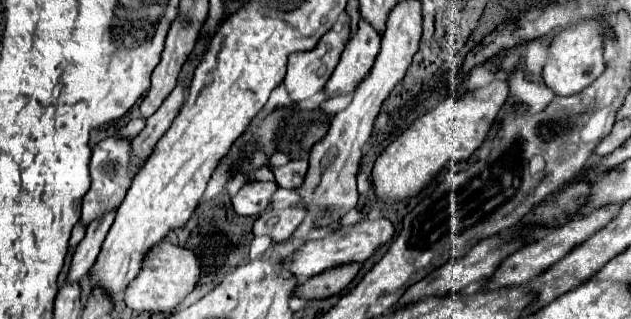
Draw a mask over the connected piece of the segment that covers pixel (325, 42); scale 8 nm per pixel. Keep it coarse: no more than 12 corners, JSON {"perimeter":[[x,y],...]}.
{"perimeter":[[347,17],[309,53],[293,53],[283,83],[293,101],[323,91],[345,49]]}

